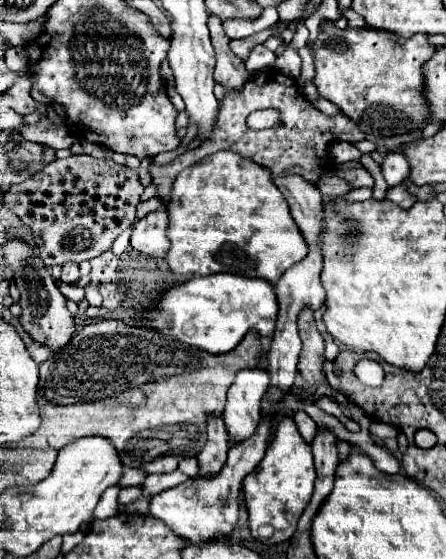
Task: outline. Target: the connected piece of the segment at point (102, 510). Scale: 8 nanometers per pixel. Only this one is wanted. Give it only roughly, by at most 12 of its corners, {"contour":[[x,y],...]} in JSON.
{"contour":[[111,486],[99,500],[93,518],[117,514],[119,486]]}

